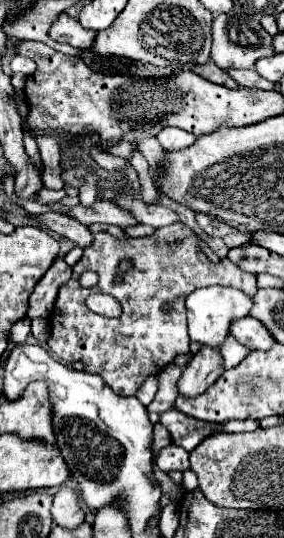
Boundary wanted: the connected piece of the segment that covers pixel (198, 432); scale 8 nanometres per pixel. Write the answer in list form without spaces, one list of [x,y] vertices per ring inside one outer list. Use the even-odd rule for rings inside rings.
[[[167,409],[159,415],[159,423],[167,427],[173,437],[173,443],[183,447],[185,451],[193,451],[205,437],[225,431],[225,433],[241,433],[241,431],[255,431],[259,429],[259,421],[225,421],[225,423],[205,423],[193,419],[177,409]]]

